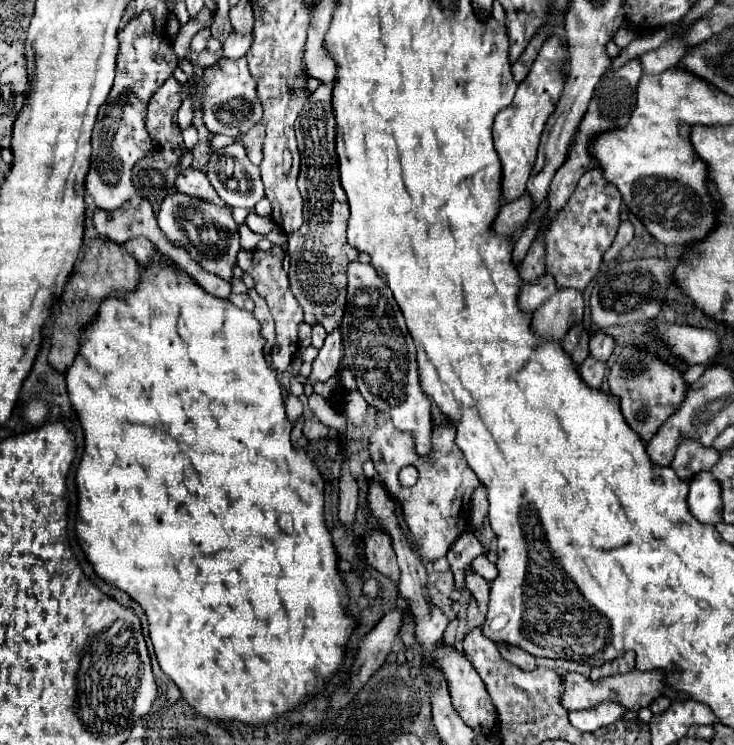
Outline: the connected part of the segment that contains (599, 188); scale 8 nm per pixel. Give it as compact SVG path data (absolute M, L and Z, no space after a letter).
M599 168L587 170L565 208L553 220L553 228L545 232L545 270L555 276L557 288L579 288L585 290L587 284L597 276L603 266L603 254L613 244L615 234L619 230L619 208L621 208L621 192L615 184L609 184Z

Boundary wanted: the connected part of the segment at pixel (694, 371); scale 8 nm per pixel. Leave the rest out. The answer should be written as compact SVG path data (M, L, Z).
M703 365L690 366L684 371L683 377L688 384L693 384L701 378L705 370L706 367Z

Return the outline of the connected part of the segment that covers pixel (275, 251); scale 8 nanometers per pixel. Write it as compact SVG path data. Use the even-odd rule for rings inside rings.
M273 246L271 250L263 252L263 250L241 250L237 254L237 264L241 266L243 272L251 274L255 280L255 290L267 300L271 316L275 320L275 328L277 328L277 340L275 346L271 348L271 364L277 372L285 372L295 356L295 352L299 350L299 324L303 322L303 310L297 304L293 292L289 290L289 280L287 280L287 272L283 270L283 250L279 246Z

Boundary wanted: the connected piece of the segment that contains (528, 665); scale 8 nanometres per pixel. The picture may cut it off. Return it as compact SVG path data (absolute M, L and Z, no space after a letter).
M501 644L501 646L499 646L499 652L501 652L501 656L503 656L507 662L515 664L515 666L521 668L521 670L535 670L535 668L537 668L535 658L533 658L529 652L521 650L521 648Z

